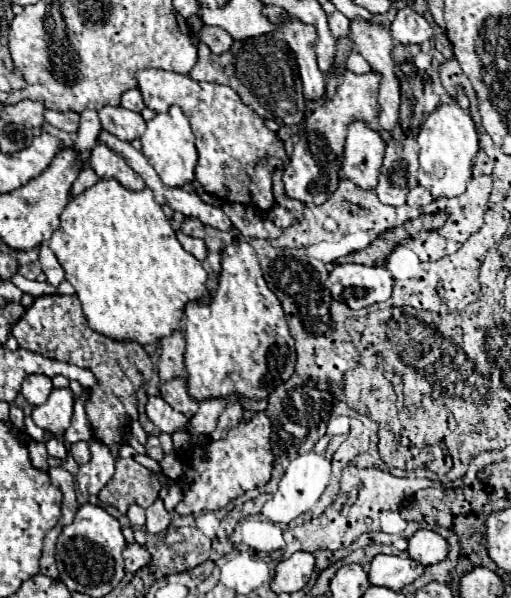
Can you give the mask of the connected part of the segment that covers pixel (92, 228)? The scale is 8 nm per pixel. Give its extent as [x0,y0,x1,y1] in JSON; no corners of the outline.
[48,179,208,345]

